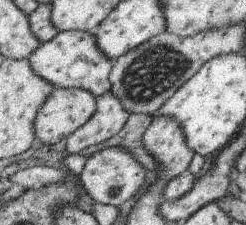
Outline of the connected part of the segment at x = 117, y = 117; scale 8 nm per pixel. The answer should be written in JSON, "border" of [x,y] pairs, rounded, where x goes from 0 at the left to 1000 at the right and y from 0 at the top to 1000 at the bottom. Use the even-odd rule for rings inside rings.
{"border":[[[451,404],[390,427],[386,449],[390,498],[370,511],[370,529],[276,609],[264,653],[280,680],[329,684],[354,658],[427,636],[500,573],[524,520],[524,502],[500,484],[500,458]]]}

